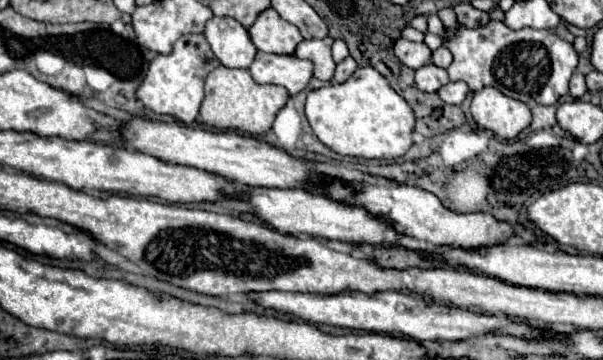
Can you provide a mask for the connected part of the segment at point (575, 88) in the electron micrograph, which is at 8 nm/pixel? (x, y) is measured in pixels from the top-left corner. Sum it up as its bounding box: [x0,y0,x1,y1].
[570,72,586,98]

